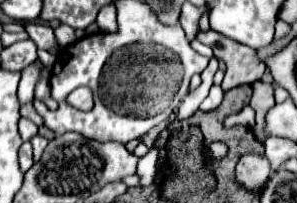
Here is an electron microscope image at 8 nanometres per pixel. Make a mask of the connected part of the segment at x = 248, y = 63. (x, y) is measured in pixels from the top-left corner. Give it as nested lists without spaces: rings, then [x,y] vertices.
[[[198,32],[198,40],[214,50],[214,56],[226,64],[226,76],[222,82],[224,90],[230,90],[240,84],[251,85],[262,80],[266,72],[266,64],[258,58],[256,50],[234,42],[226,36],[218,36],[218,32]]]

